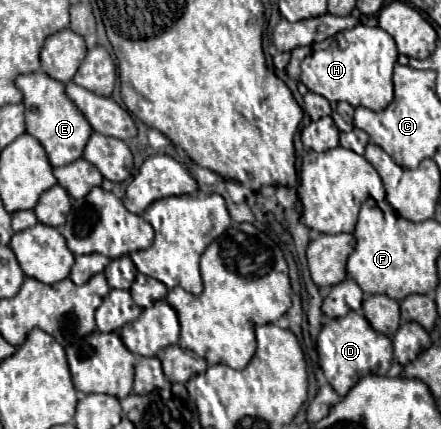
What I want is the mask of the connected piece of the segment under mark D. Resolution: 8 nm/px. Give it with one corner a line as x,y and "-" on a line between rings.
350,312
342,318
330,320
322,330
316,340
318,348
318,364
330,382
330,386
340,394
346,396
348,390
364,376
376,374
376,376
386,376
392,364
392,340
384,334
378,334
366,318
362,318
360,312

